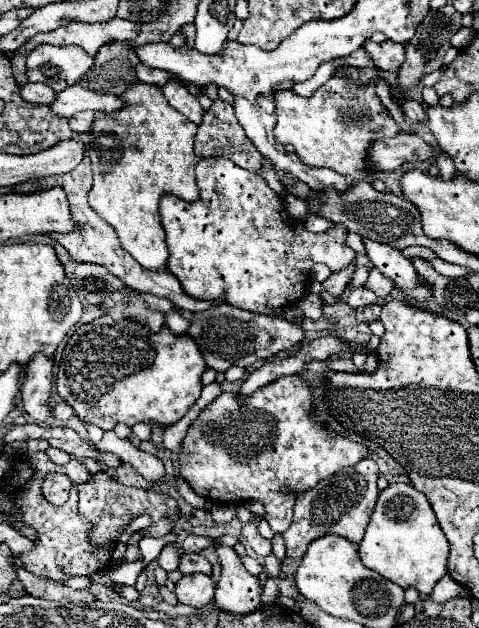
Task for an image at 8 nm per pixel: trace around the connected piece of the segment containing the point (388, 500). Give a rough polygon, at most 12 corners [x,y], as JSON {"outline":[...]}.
{"outline":[[412,484],[380,492],[364,566],[430,594],[448,540]]}

